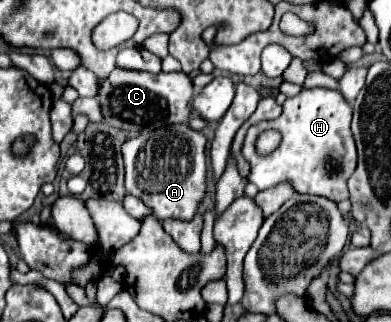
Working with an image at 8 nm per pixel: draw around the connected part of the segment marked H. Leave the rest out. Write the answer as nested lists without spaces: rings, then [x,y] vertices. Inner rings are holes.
[[[304,88],[296,96],[286,98],[284,112],[280,118],[258,122],[246,132],[242,156],[250,164],[248,182],[256,184],[258,190],[266,190],[288,180],[294,184],[296,192],[326,196],[334,202],[346,200],[346,182],[356,170],[356,144],[350,132],[350,120],[352,108],[338,90]],[[260,128],[276,128],[282,132],[282,144],[266,158],[260,158],[254,150],[254,142],[260,134]]]

